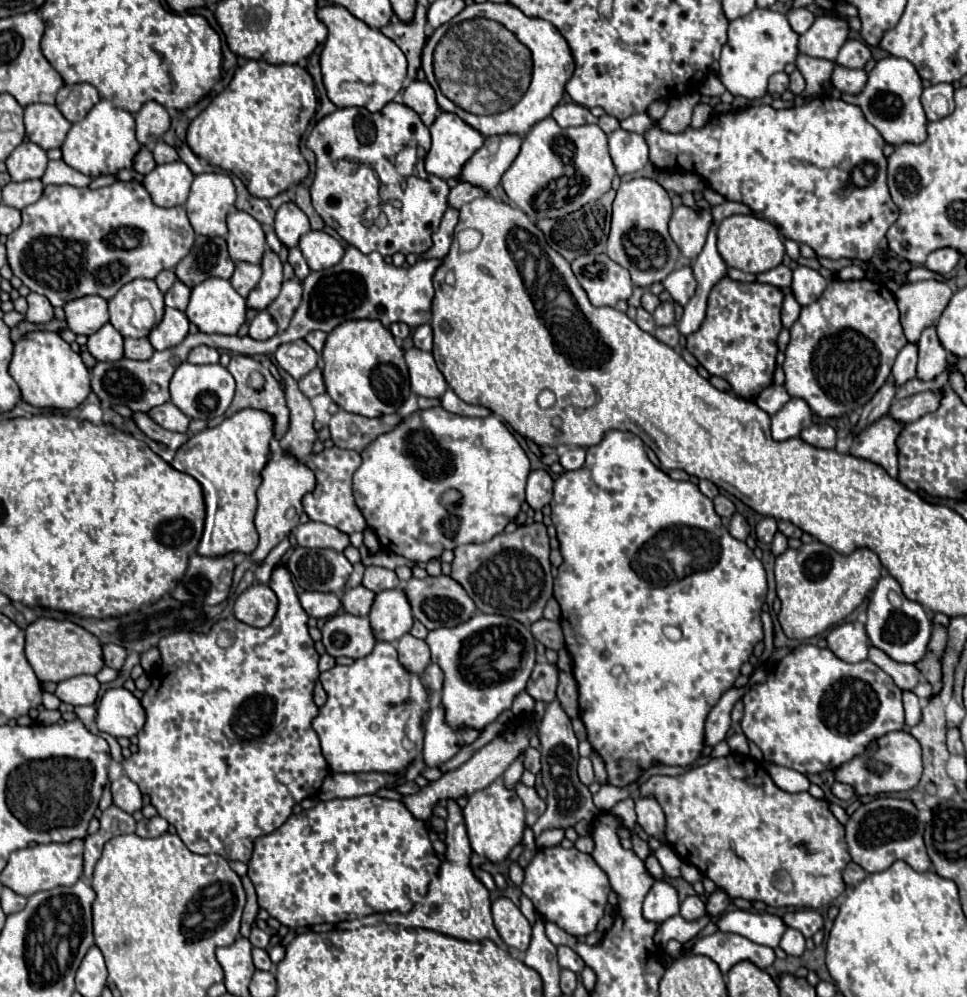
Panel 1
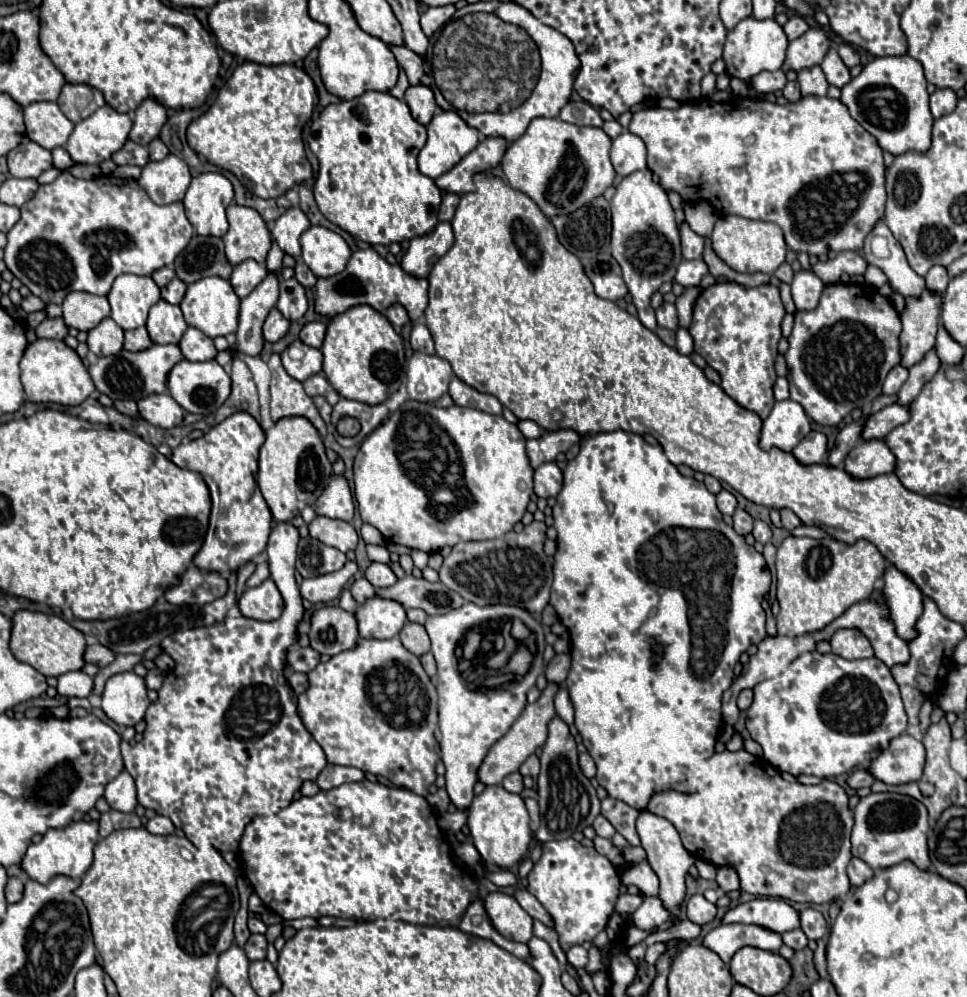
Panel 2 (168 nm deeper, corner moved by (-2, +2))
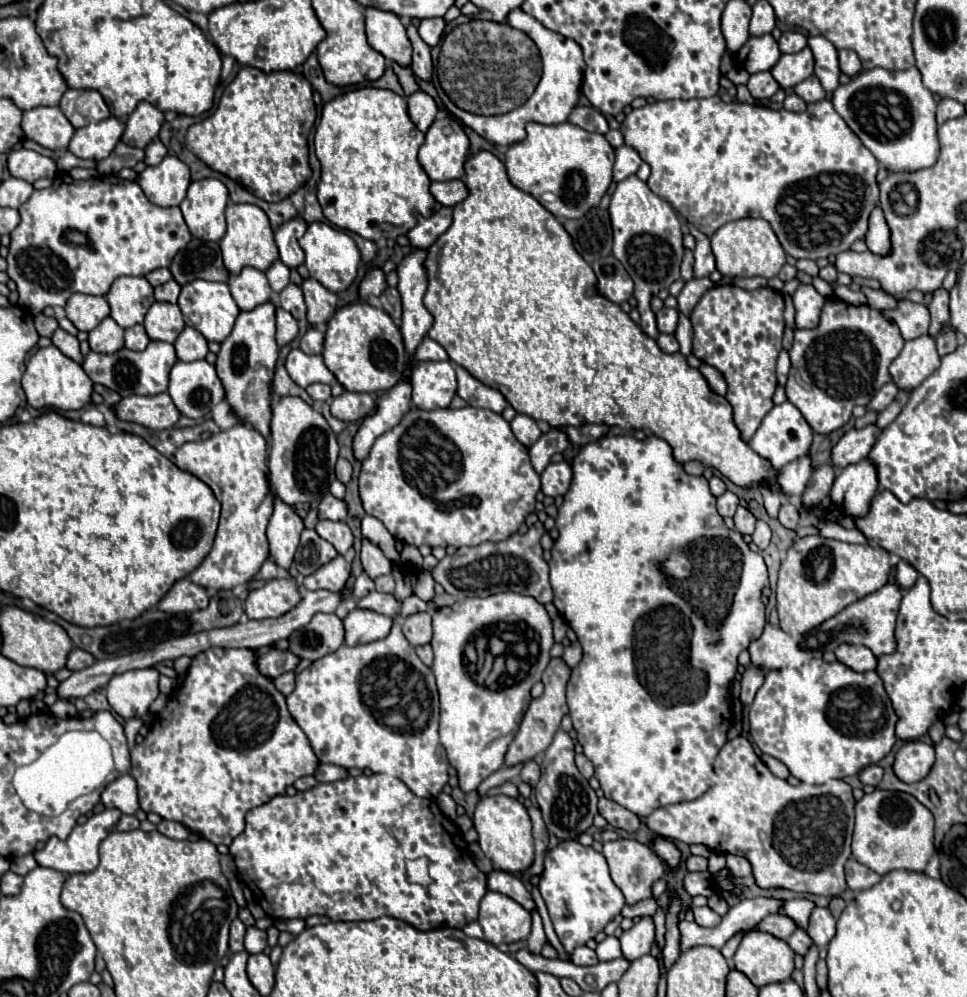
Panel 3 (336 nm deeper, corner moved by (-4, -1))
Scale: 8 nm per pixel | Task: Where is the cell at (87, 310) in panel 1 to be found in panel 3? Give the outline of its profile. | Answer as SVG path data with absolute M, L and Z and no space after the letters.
M72 294L66 304L66 318L82 332L94 330L106 316L110 316L110 306L104 296Z

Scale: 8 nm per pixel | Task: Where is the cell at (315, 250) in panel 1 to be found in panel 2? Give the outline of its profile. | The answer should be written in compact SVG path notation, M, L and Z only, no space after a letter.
M312 225L300 235L302 261L316 277L332 277L344 271L352 251L348 243L326 227Z

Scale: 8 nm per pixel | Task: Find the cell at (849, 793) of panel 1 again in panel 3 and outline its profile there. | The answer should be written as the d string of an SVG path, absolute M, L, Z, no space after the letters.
M868 766L860 772L860 782L870 784L870 786L878 786L882 780L882 774L884 774L884 770L880 766Z

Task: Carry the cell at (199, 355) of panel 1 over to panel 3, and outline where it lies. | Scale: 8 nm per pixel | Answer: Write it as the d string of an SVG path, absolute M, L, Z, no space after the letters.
M186 326L180 336L174 342L176 356L182 362L194 362L194 360L204 360L208 354L208 340L192 326Z

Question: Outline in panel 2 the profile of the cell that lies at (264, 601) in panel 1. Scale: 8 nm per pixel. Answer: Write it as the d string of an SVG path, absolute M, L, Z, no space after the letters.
M266 579L258 587L250 587L240 597L240 611L244 617L258 621L272 621L282 615L284 601L272 579Z

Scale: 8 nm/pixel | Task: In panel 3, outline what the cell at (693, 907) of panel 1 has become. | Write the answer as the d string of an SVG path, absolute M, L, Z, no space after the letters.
M708 906L694 908L692 912L694 912L696 924L700 924L700 926L704 926L704 928L712 928L712 926L716 926L716 924L722 920L722 918L720 918L712 908L708 908Z

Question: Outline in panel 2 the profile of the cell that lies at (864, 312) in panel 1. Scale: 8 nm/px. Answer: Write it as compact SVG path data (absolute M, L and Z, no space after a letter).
M834 283L826 285L820 303L814 311L798 311L792 335L788 337L790 349L786 351L790 399L804 407L804 413L822 427L838 425L852 409L870 407L872 401L882 393L882 383L890 369L900 363L900 331L902 323L892 307L890 299L882 297L878 289L870 285Z

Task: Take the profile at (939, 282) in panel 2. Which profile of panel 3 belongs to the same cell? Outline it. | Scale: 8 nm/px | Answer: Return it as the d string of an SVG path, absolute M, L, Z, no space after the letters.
M938 288L932 292L932 300L928 304L928 310L930 310L930 316L932 316L932 324L930 324L930 334L936 336L942 328L942 324L946 324L950 320L950 314L948 314L948 290L944 288Z

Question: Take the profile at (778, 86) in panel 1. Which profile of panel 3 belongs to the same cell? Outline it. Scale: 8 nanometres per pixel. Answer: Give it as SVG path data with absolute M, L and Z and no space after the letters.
M770 72L752 74L746 86L748 86L750 94L752 94L756 100L760 100L760 98L770 98L770 96L774 96L774 94L780 90L780 84L774 80L774 76L772 76Z

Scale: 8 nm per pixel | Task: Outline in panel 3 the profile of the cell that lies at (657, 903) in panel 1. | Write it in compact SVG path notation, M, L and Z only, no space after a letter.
M642 916L640 922L636 922L630 930L622 932L619 938L622 944L624 958L636 960L650 952L650 946L654 944L654 920L652 916Z

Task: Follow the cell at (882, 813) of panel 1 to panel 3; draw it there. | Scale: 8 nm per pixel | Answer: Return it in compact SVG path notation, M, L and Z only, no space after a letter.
M876 788L872 794L864 794L864 798L856 802L852 856L858 862L870 866L870 870L878 872L880 876L898 868L924 872L932 854L934 854L934 818L930 810L922 806L914 796Z

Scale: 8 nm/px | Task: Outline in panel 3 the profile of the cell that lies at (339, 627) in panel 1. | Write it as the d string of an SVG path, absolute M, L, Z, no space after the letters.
M316 614L310 624L290 636L290 650L306 660L334 654L344 644L344 622L336 614Z

